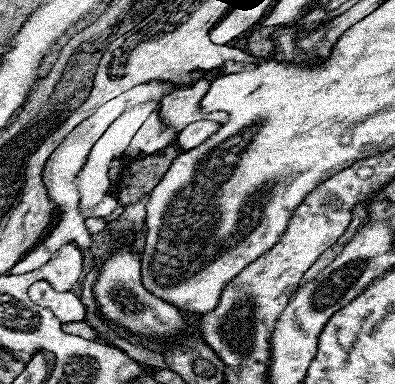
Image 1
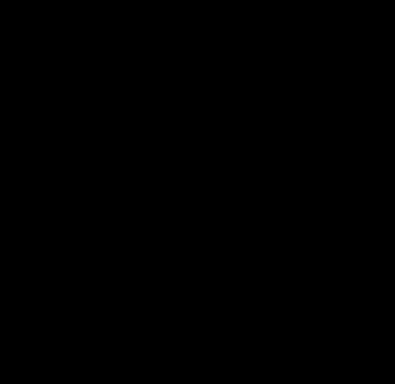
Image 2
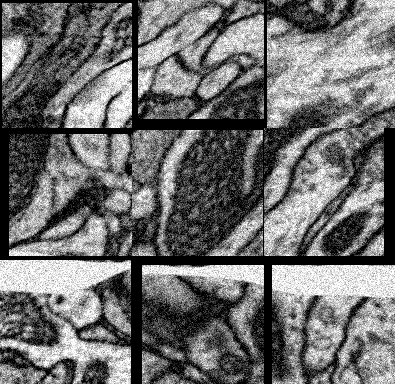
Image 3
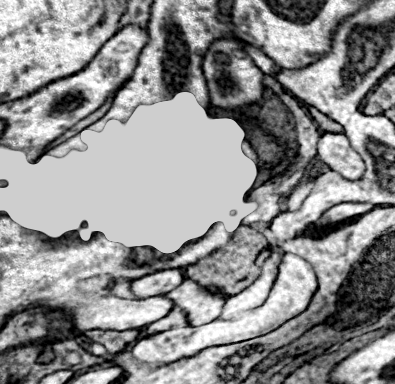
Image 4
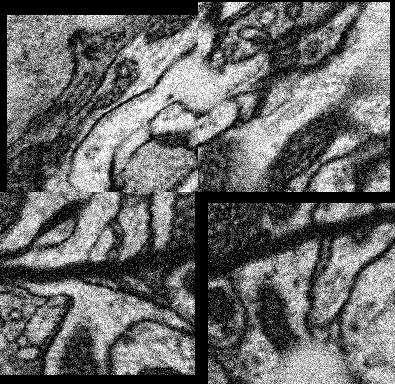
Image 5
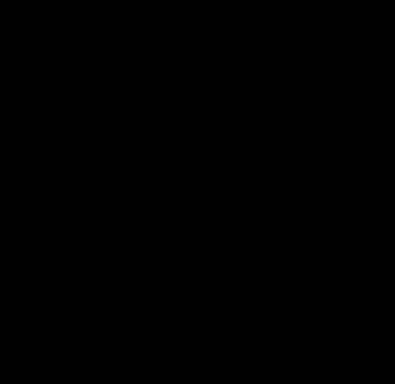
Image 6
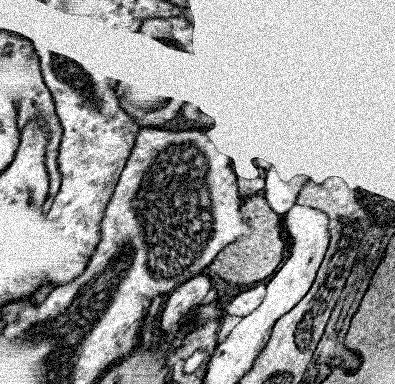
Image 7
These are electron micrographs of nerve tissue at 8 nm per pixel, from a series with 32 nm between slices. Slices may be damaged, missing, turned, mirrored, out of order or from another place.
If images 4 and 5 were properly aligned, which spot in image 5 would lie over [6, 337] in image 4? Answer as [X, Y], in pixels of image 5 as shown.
[337, 24]

